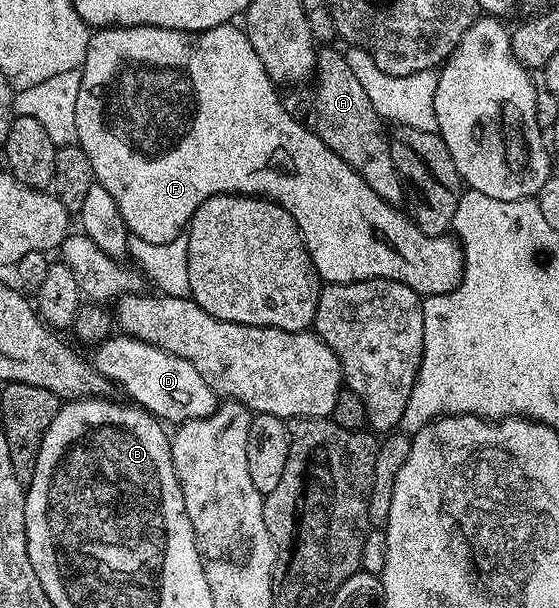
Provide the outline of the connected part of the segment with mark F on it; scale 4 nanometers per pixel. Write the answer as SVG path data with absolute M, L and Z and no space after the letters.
M232 22L212 27L206 31L176 31L162 27L107 27L94 30L87 45L86 59L79 68L81 84L79 85L79 101L75 101L75 129L77 143L87 153L87 161L91 161L93 178L96 186L107 189L111 197L115 197L115 205L119 205L119 213L123 213L123 221L129 226L129 234L134 240L142 239L155 245L170 243L182 238L188 228L191 217L203 201L216 195L247 195L269 199L279 204L295 221L299 233L305 238L305 247L313 257L317 276L325 283L358 283L364 279L390 279L399 281L410 287L416 295L442 295L454 291L461 284L465 272L465 254L456 238L444 235L428 235L417 228L416 223L404 210L394 204L384 203L347 165L347 161L339 158L321 138L310 131L302 120L296 119L291 111L285 110L282 96L277 96L278 88L267 77L267 69L263 69L263 61L259 61L259 53L251 49L251 41L245 36L244 30Z

